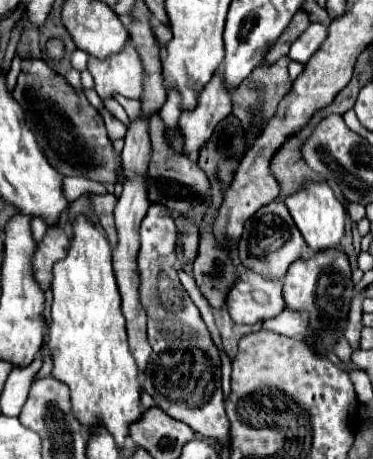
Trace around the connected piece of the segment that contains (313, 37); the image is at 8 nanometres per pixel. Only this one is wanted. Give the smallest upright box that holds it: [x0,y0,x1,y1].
[291,24,327,62]

